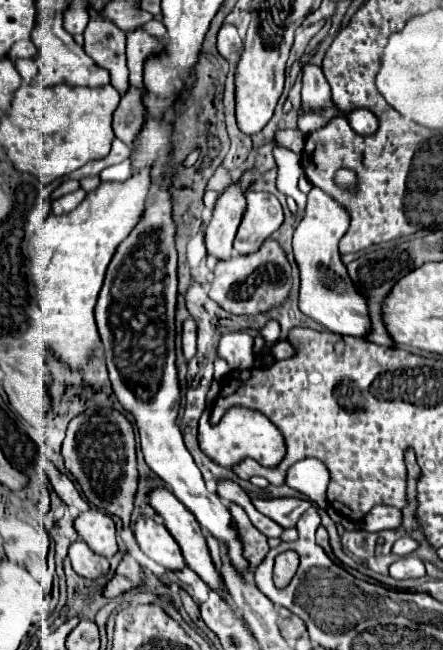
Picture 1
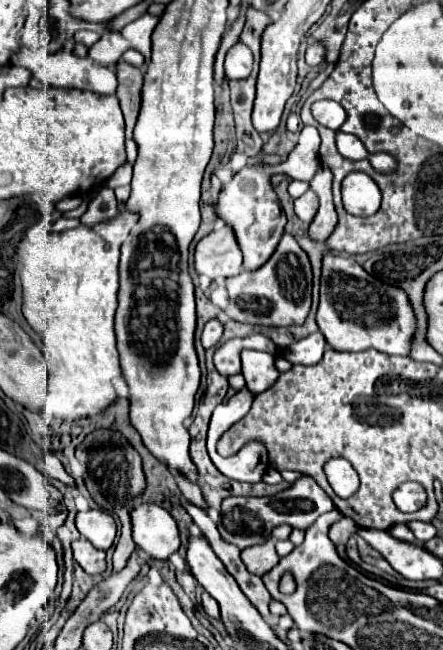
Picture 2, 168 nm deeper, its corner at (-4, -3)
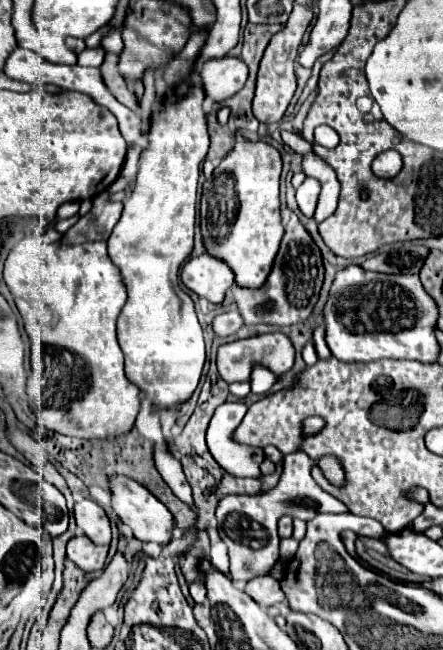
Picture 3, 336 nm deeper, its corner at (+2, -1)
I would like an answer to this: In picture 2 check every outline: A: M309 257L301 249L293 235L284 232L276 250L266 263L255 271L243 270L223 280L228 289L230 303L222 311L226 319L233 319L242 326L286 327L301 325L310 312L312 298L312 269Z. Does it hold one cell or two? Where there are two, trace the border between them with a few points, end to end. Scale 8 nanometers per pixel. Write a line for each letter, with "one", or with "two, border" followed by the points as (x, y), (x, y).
A: one

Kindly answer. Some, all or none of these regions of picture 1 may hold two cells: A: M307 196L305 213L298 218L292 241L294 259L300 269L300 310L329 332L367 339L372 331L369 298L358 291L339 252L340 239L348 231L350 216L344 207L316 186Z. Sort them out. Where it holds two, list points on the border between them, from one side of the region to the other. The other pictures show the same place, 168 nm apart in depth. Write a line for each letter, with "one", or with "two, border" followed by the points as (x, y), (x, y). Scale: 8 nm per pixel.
A: one

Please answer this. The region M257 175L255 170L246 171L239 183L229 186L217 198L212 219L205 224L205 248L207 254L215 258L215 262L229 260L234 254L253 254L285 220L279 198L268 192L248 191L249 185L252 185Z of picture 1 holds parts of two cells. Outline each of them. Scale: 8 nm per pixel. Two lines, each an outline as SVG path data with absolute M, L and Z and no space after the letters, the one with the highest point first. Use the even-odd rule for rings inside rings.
M255 170L246 171L239 183L229 186L217 198L212 219L205 224L205 248L215 262L229 260L234 255L233 243L247 205L248 188L257 175Z
M248 191L246 208L233 243L234 254L248 255L276 232L285 220L279 198L263 191Z

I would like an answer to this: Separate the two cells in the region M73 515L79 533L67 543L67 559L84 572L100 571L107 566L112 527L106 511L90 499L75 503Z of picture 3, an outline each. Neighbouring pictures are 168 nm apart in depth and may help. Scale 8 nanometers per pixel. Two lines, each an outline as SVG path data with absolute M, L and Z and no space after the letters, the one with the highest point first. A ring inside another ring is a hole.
M90 499L75 503L73 515L80 533L88 536L96 545L110 545L112 527L106 511Z
M78 533L67 543L67 559L76 563L84 572L100 571L107 566L109 547L96 545L88 536Z

